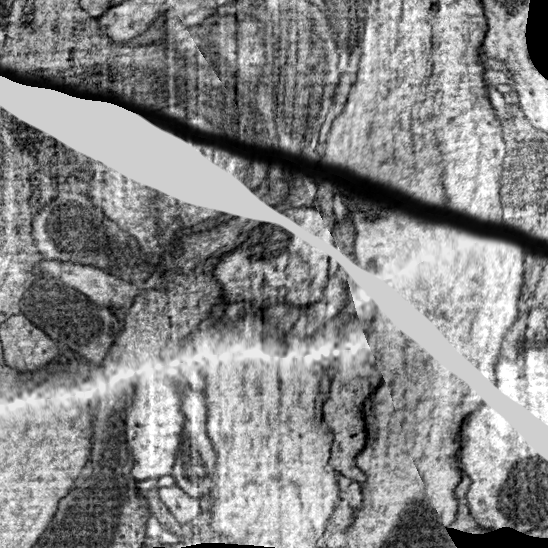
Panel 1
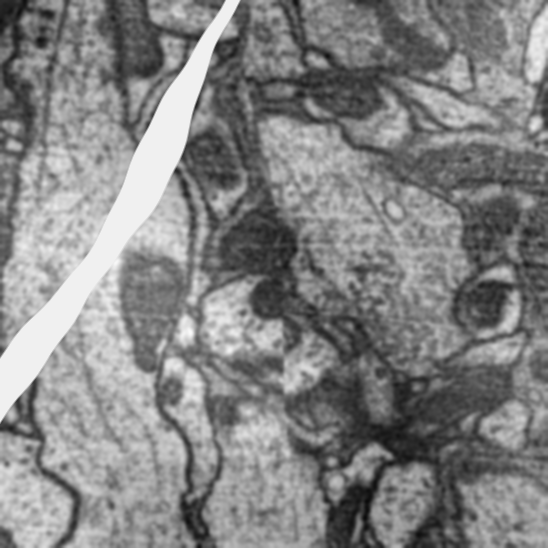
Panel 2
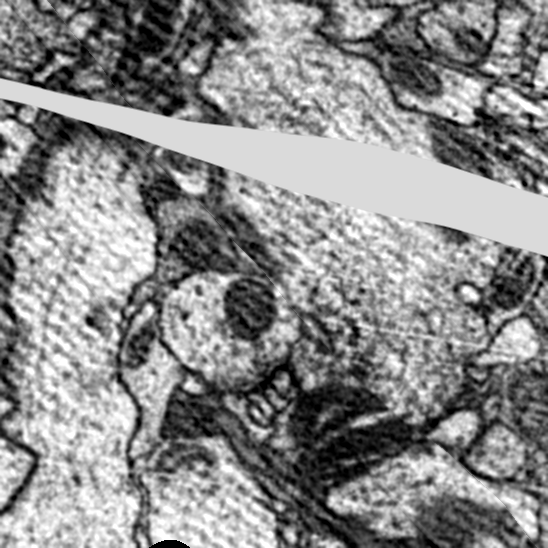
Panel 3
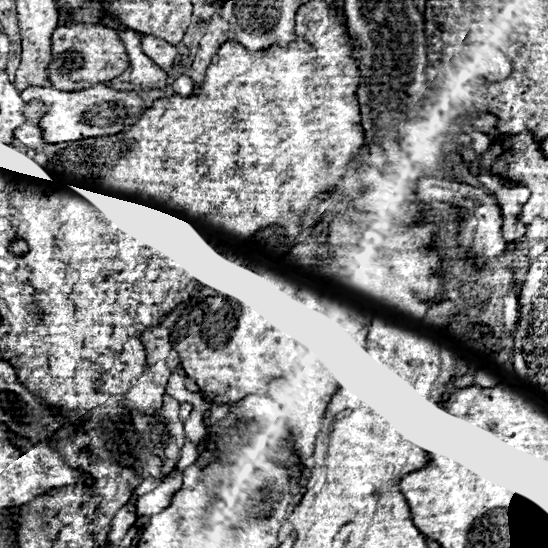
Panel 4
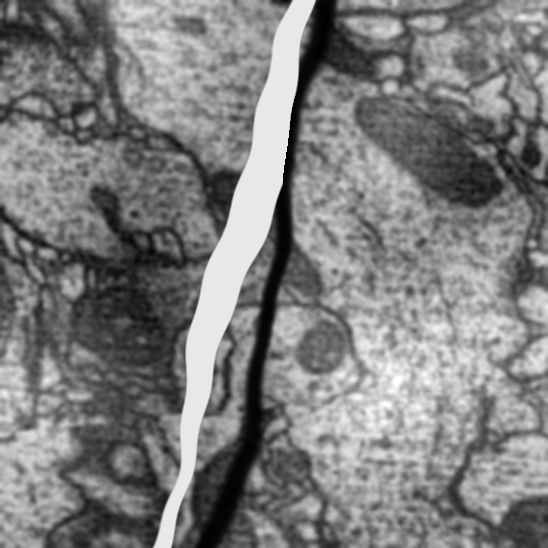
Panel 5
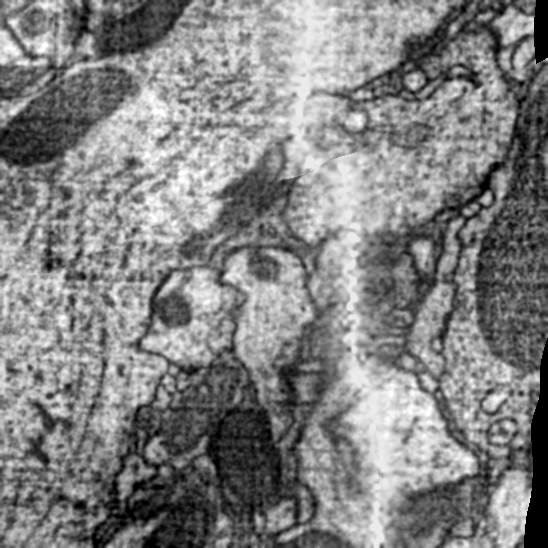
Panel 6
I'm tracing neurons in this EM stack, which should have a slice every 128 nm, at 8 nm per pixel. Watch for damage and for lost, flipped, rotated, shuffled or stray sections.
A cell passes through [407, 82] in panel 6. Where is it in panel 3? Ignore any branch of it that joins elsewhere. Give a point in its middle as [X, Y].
[26, 114]

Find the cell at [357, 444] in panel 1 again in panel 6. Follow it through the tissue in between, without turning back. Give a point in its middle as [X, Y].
[271, 336]

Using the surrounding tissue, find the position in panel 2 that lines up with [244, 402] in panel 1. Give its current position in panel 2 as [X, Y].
[297, 481]

